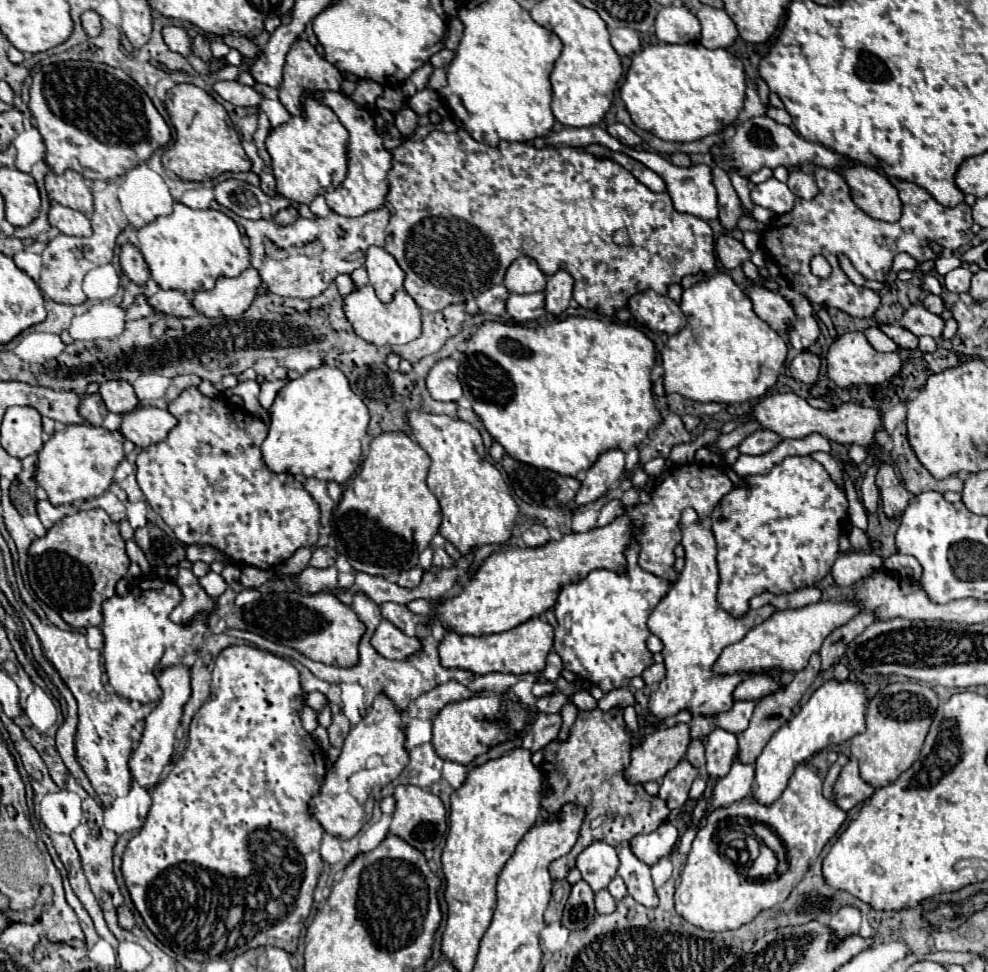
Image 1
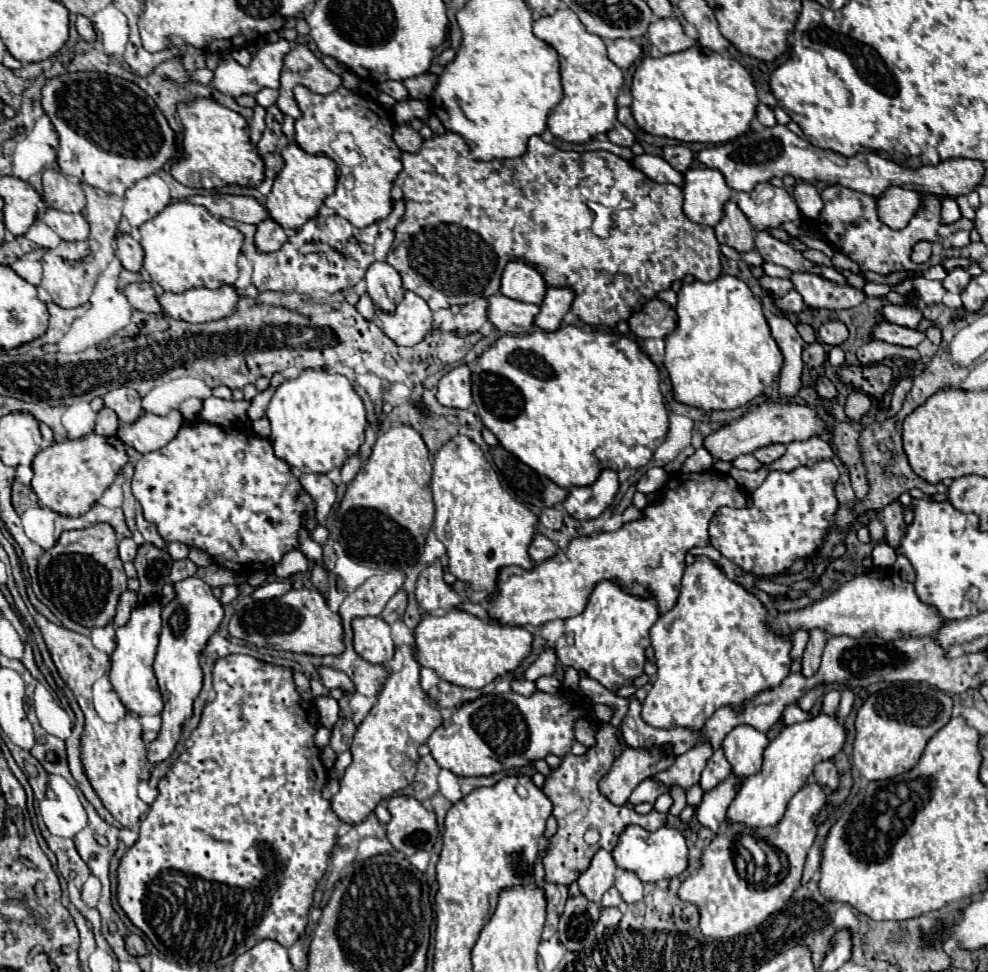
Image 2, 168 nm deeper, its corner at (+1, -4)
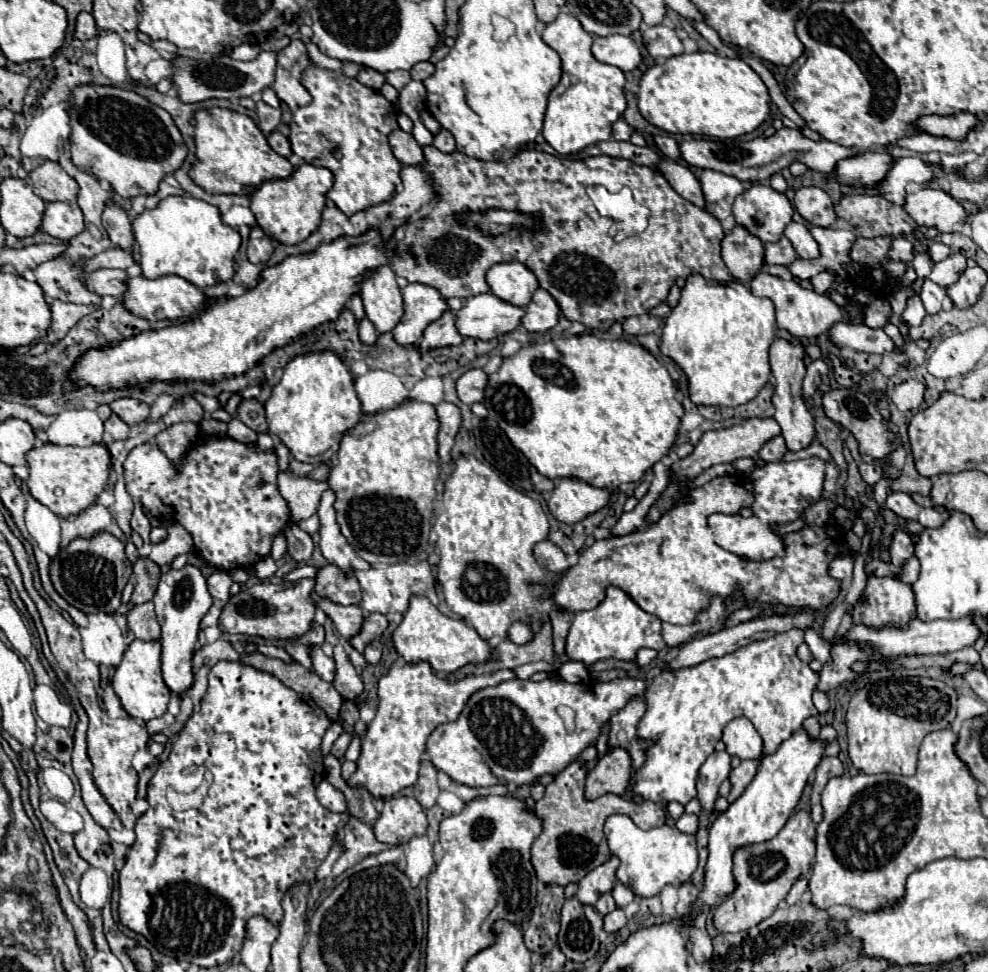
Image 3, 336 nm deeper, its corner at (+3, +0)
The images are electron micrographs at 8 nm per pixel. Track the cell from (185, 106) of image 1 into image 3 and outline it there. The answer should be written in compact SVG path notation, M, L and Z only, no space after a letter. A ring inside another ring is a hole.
M200 109L194 113L194 145L196 163L192 163L190 179L208 193L250 195L264 181L284 179L294 171L294 165L274 153L256 123L232 109Z

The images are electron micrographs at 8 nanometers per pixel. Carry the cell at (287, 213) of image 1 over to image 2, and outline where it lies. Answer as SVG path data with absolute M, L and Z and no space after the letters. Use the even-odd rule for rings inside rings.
M264 219L262 223L256 225L256 235L254 235L254 245L260 253L272 253L282 247L286 241L286 231L272 219Z

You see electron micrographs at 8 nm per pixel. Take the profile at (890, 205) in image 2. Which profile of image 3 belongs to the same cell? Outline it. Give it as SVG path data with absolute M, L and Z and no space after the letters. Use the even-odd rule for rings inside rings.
M922 187L916 193L906 195L904 211L922 227L938 227L942 233L952 233L952 225L958 223L966 211L942 189Z

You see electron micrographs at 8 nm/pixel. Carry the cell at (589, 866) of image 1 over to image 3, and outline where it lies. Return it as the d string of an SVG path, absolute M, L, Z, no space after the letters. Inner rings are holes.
M612 855L606 863L602 863L600 867L592 869L580 883L578 883L578 893L576 897L580 899L580 903L586 903L586 905L594 905L596 899L606 893L606 891L612 891L614 887L614 879L616 879L616 867L618 867L618 859L616 855Z

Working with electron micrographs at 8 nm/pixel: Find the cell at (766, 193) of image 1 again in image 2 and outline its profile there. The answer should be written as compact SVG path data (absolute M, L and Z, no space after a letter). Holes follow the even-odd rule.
M762 183L750 193L740 191L736 195L736 205L758 231L768 231L786 221L800 219L800 211L788 191L770 183Z

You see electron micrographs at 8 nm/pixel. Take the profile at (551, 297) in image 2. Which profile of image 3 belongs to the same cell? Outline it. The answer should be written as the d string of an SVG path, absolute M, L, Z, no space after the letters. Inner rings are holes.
M538 289L532 297L532 303L526 305L526 315L522 317L522 325L532 333L548 331L558 323L558 315L560 315L560 307L556 299L548 291Z

